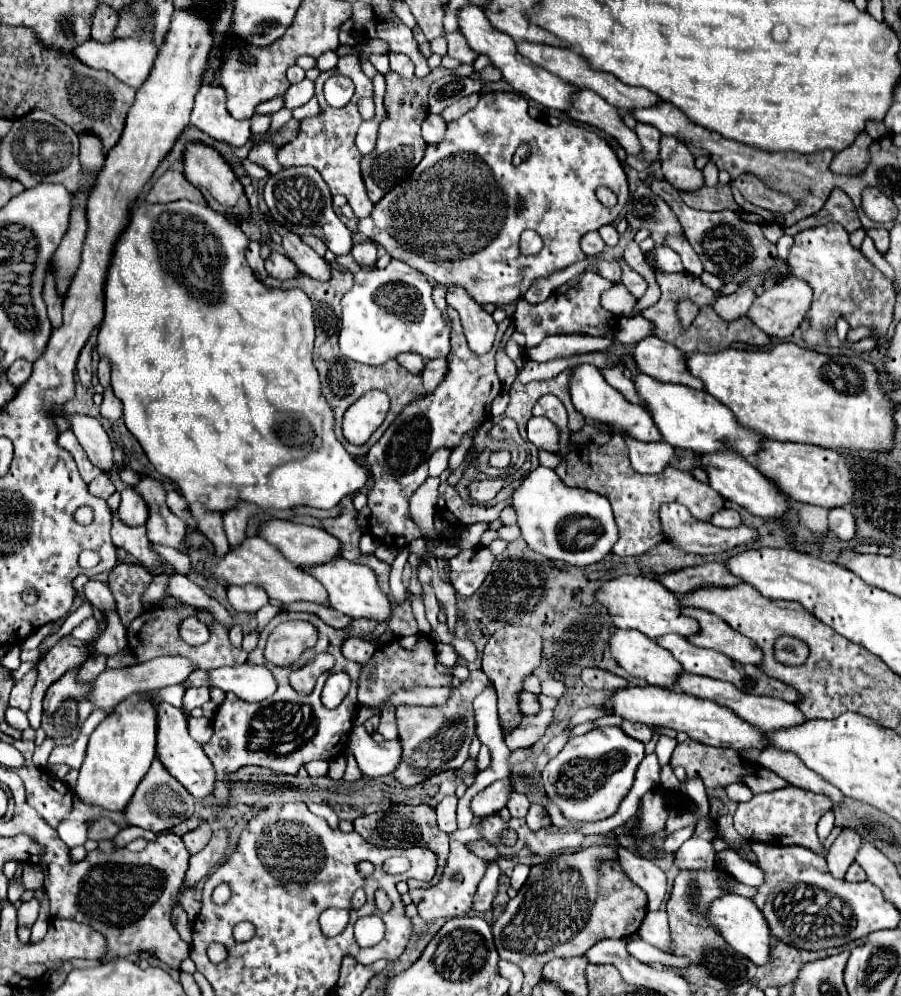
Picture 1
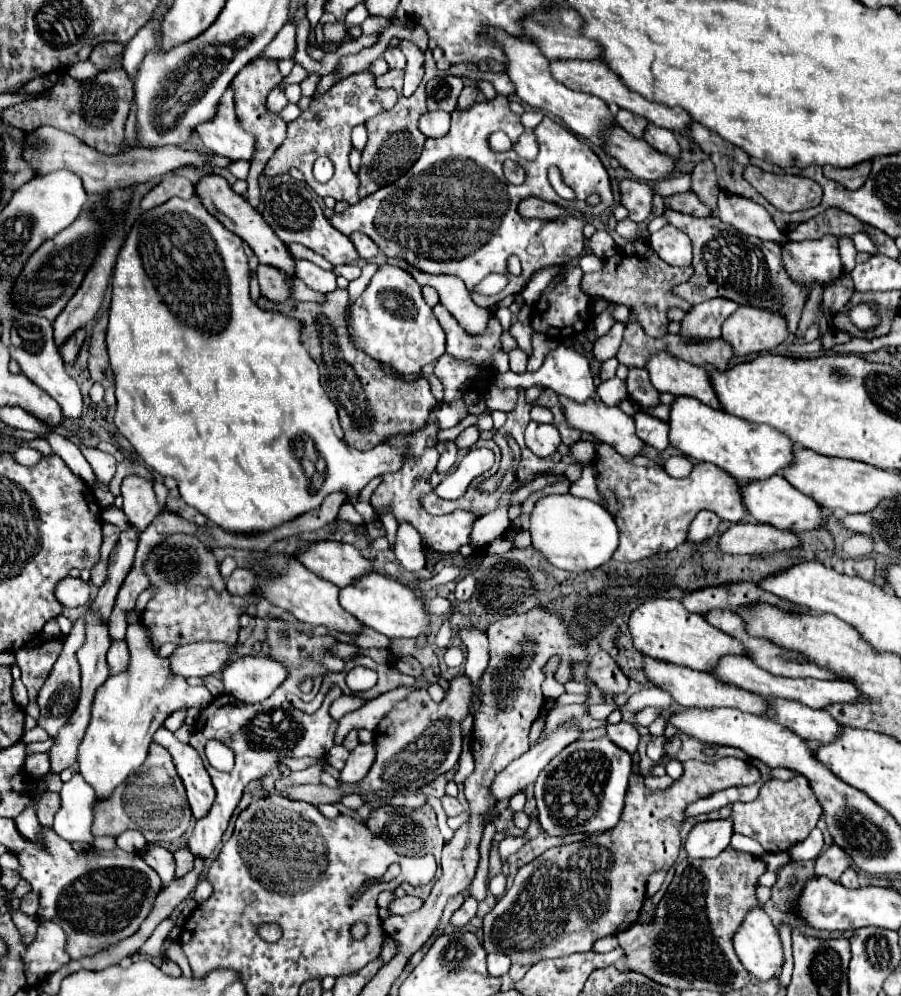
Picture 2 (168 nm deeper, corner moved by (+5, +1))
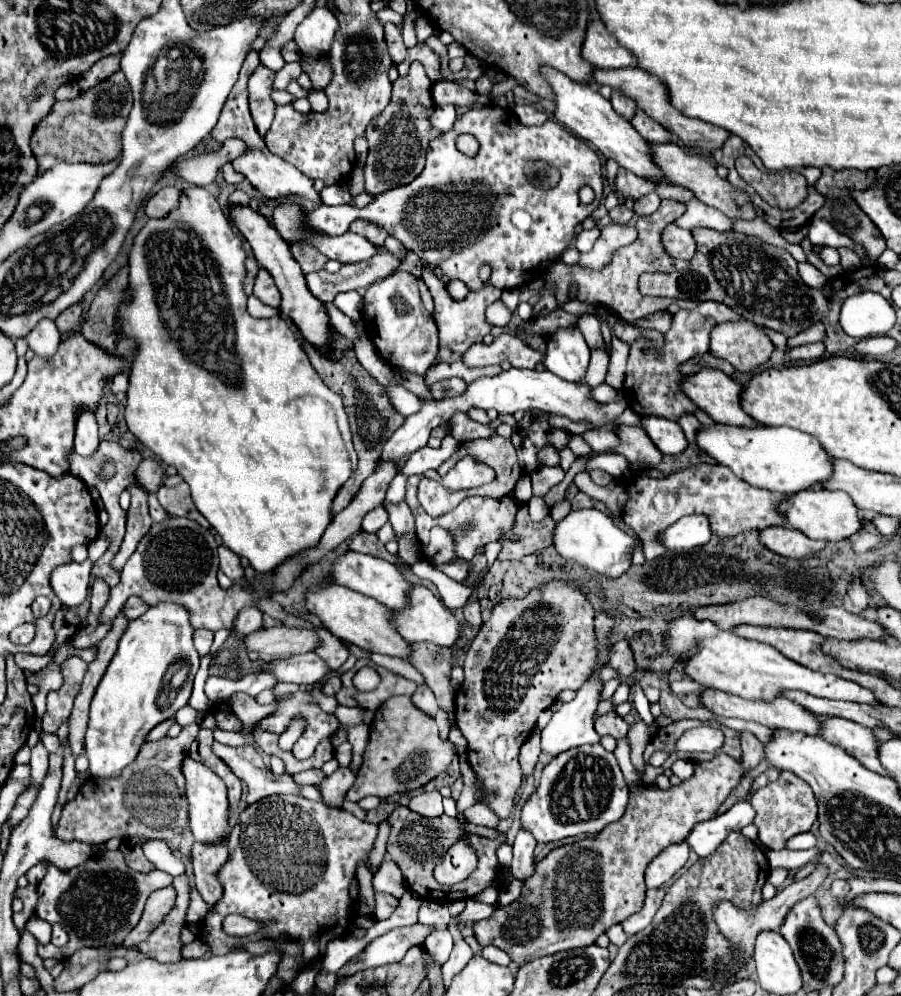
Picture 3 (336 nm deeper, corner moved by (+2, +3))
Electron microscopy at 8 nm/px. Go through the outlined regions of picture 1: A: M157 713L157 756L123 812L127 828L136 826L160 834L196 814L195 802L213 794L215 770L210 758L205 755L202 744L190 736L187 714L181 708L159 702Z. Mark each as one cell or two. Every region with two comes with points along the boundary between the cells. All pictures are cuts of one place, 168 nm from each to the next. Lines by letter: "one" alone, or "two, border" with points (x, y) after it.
A: two, border (157, 756), (163, 766), (196, 800)

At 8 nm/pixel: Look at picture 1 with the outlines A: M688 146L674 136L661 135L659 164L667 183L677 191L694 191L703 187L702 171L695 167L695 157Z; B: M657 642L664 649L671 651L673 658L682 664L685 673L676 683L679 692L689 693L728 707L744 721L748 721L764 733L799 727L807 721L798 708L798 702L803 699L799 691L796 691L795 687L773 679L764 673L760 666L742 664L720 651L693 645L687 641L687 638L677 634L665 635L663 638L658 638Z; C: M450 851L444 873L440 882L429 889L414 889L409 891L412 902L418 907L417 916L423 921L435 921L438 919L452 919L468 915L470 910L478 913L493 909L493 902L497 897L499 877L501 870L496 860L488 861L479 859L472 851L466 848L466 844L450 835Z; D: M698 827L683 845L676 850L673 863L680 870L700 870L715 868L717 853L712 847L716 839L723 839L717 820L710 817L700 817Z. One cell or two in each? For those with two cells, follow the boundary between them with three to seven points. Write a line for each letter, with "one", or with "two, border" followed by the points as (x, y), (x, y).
A: one
B: two, border (685, 672), (730, 682), (744, 693), (777, 696), (797, 704)
C: two, border (488, 861), (482, 878), (472, 895), (471, 909)
D: one

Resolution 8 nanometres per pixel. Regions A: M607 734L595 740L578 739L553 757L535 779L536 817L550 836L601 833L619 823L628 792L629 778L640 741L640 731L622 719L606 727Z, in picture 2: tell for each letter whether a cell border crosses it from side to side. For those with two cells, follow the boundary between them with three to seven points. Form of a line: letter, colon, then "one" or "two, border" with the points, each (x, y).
A: two, border (606, 734), (615, 744), (635, 756)

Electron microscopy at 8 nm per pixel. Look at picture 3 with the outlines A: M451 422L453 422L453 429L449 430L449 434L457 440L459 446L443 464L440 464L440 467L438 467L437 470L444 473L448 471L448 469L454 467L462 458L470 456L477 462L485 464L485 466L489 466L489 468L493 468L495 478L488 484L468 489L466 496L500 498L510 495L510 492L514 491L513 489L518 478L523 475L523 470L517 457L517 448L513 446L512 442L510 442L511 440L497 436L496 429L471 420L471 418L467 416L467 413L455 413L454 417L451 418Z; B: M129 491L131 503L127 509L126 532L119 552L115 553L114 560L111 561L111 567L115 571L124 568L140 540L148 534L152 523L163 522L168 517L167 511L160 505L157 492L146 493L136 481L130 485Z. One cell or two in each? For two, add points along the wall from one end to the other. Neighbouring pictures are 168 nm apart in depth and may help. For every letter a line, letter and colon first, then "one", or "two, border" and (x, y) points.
A: two, border (495, 436), (490, 438), (471, 438), (459, 443)
B: two, border (149, 493), (148, 512), (153, 522)

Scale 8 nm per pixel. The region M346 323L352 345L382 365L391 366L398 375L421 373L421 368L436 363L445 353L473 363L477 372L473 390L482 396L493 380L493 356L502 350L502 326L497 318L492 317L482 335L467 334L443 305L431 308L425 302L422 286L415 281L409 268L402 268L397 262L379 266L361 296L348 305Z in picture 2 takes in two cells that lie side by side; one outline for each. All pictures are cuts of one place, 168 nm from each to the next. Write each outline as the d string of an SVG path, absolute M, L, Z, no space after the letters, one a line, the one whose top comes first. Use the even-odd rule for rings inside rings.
M390 261L379 266L361 296L348 305L346 323L352 345L382 365L391 366L398 375L421 373L421 368L436 363L446 353L446 335L433 313L433 308L424 300L422 286L415 281L409 268L402 268L397 262Z
M437 304L437 306L434 306L433 313L437 320L439 320L440 326L443 327L444 334L446 335L446 353L457 360L474 364L477 374L476 378L474 378L473 390L482 396L485 395L493 380L494 370L491 369L493 366L493 356L495 352L502 350L502 326L499 324L499 320L492 317L482 335L470 335L467 334L466 330L462 330L459 322L451 316L451 313L443 305Z

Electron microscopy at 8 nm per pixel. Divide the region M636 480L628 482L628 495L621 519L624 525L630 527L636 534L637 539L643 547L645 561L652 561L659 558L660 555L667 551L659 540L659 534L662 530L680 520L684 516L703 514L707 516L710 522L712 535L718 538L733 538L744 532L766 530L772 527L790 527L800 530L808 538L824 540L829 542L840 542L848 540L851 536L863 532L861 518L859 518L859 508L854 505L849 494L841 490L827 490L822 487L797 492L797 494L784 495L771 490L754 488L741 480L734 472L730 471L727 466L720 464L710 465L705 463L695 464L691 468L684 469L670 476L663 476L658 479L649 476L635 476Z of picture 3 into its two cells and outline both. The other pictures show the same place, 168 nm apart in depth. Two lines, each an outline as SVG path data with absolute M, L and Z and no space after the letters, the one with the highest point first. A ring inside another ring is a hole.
M705 463L695 464L691 468L675 472L675 474L667 477L663 476L661 479L649 476L635 477L636 480L628 482L627 497L630 496L630 500L627 499L628 504L626 504L622 512L621 519L624 521L624 525L630 527L636 534L637 539L640 540L645 561L659 558L660 555L667 551L659 540L659 534L684 516L698 514L707 516L712 535L721 539L733 538L738 534L749 531L761 532L761 530L766 530L766 528L787 527L787 520L785 515L781 513L780 505L788 498L788 495L754 488L754 486L747 484L745 480L741 480L738 476L734 475L730 468L721 466L718 463L715 465Z
M822 487L797 492L788 495L780 505L781 513L785 515L787 527L800 530L808 538L829 542L848 540L851 536L863 532L859 508L854 505L849 494L841 490L827 490Z

